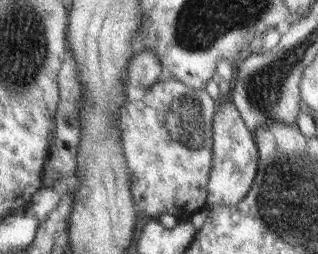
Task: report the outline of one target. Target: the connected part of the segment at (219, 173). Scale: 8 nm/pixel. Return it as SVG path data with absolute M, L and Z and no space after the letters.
M224 97L220 110L214 114L214 168L208 182L206 208L213 206L232 207L243 200L250 192L258 177L259 151L254 132L243 121L239 109L228 97Z

